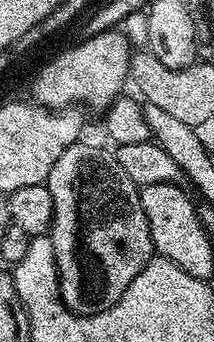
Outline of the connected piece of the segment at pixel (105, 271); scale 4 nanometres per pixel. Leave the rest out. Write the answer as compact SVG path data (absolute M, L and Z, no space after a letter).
M71 144L54 162L46 181L50 198L54 198L54 218L50 235L54 246L56 272L60 275L60 294L64 305L78 316L93 316L106 310L138 278L140 271L154 258L152 235L146 214L142 210L140 188L118 166L115 155L103 152L92 144Z

